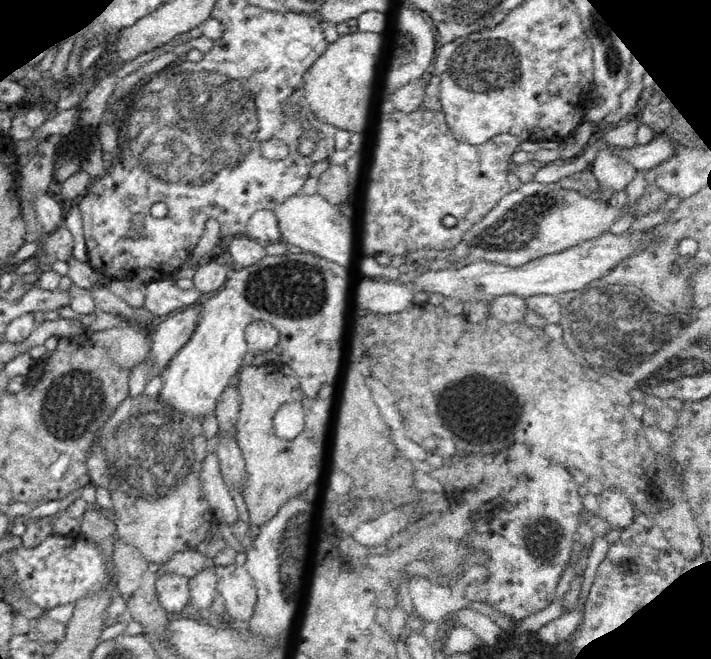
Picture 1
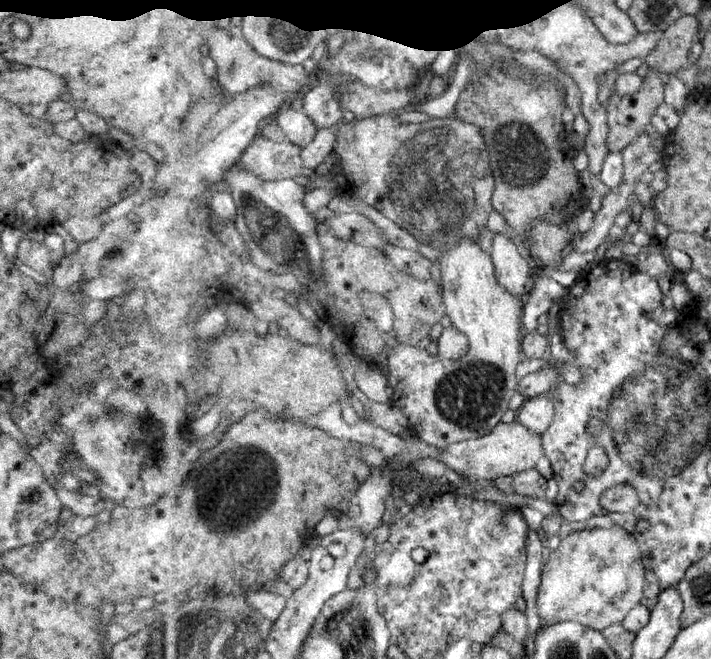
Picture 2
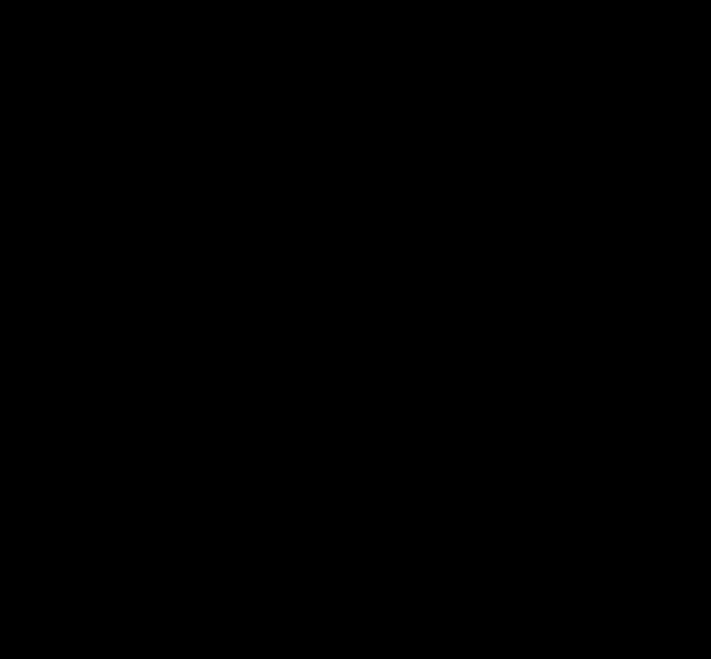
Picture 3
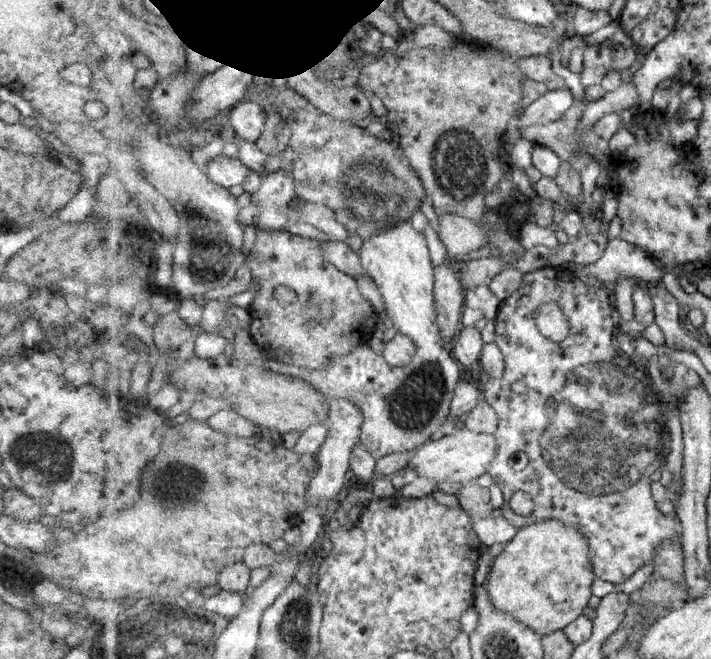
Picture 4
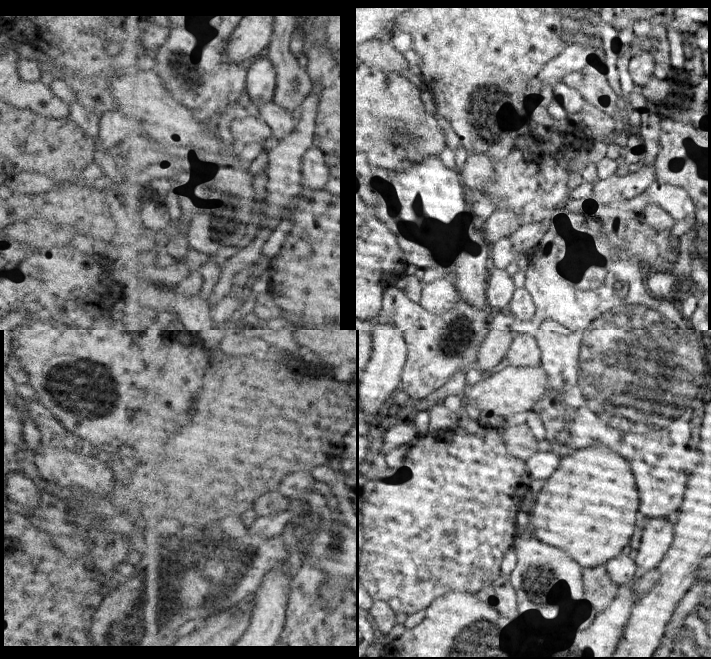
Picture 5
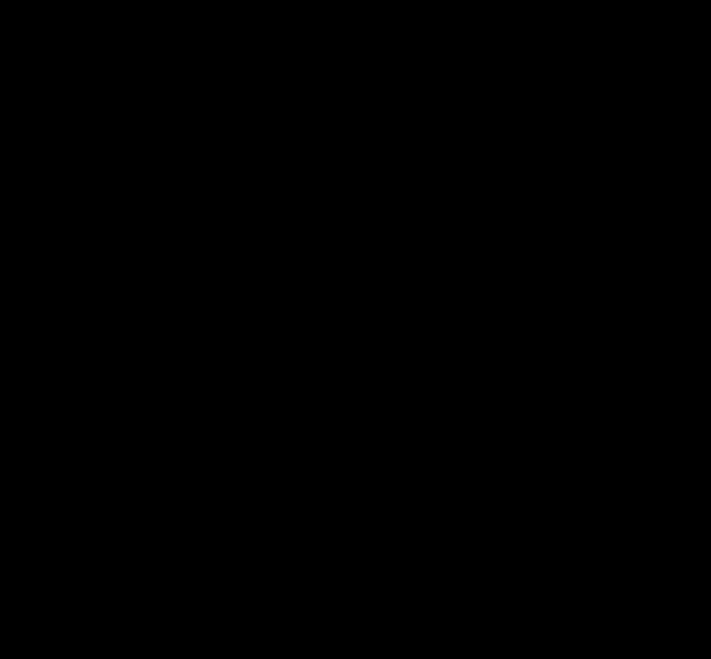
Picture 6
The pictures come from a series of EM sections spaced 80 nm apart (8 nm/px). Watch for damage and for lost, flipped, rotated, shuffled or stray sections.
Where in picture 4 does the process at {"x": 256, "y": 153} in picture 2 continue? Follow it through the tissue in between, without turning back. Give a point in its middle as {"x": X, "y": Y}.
{"x": 227, "y": 171}

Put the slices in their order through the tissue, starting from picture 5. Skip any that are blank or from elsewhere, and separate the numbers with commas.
5, 4, 1, 2

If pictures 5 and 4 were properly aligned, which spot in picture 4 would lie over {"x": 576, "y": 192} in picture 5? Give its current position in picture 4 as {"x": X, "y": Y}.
{"x": 544, "y": 246}

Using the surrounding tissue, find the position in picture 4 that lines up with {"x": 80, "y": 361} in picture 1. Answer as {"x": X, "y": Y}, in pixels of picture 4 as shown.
{"x": 487, "y": 196}

